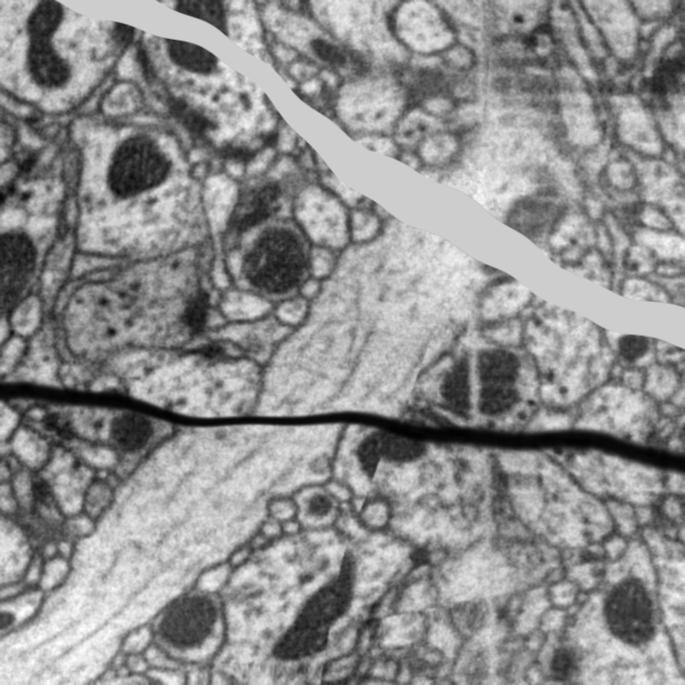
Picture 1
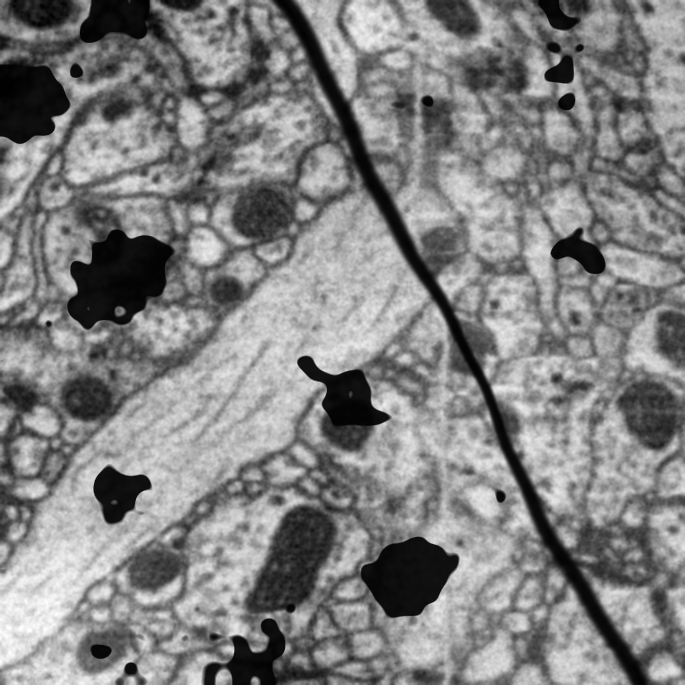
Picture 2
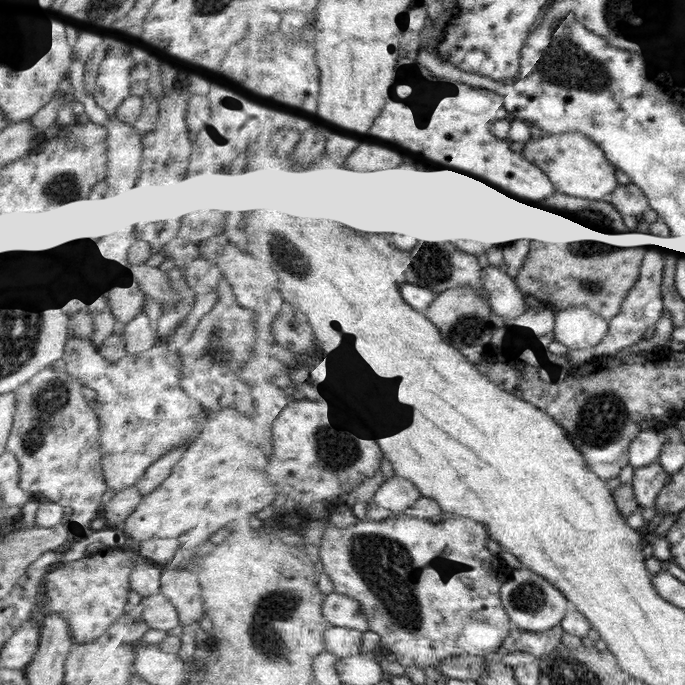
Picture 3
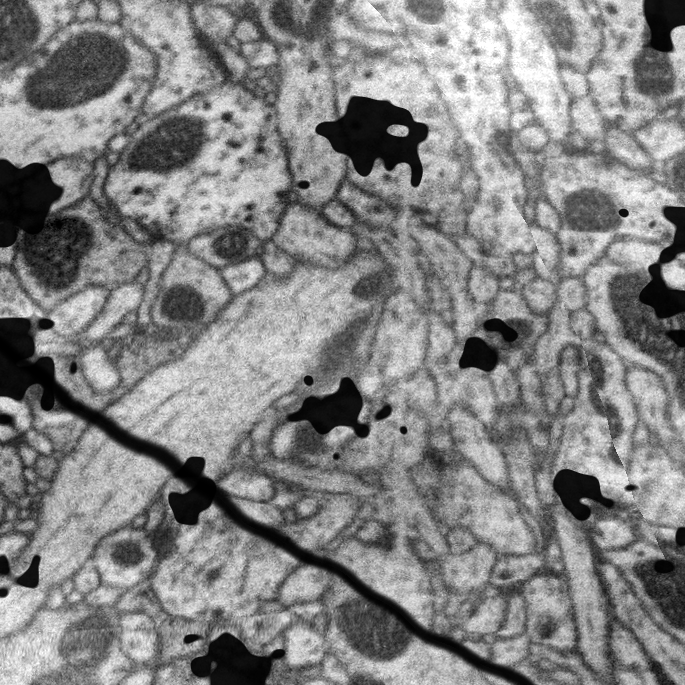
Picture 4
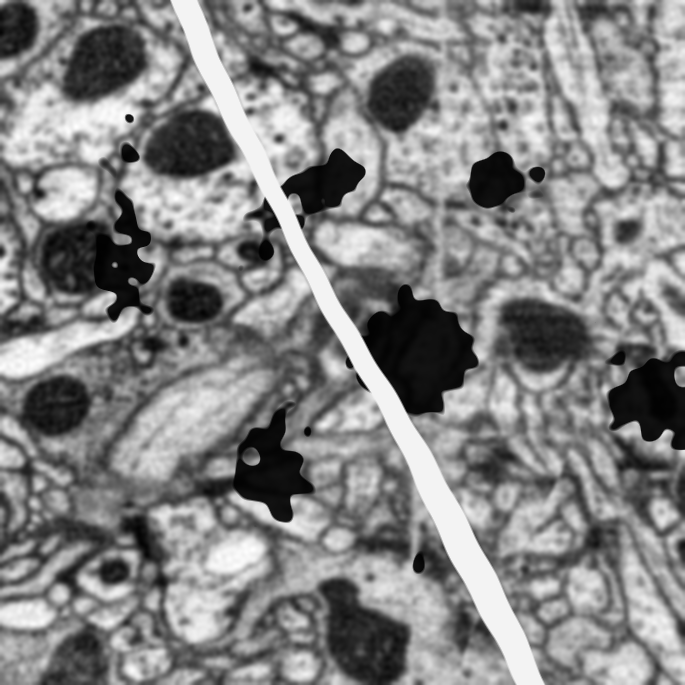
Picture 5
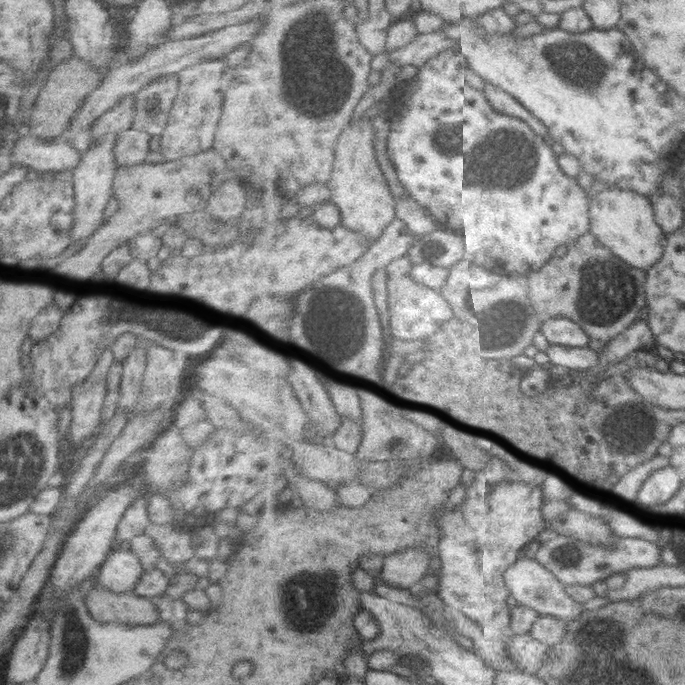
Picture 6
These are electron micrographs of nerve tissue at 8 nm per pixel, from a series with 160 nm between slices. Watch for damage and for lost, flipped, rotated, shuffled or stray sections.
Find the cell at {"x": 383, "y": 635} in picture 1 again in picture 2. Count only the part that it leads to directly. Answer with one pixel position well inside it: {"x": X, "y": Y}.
{"x": 352, "y": 617}

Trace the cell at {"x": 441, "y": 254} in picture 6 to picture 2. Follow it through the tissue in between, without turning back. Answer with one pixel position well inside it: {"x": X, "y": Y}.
{"x": 259, "y": 214}

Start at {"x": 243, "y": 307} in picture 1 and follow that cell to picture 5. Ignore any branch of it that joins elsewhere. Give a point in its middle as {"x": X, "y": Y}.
{"x": 18, "y": 358}

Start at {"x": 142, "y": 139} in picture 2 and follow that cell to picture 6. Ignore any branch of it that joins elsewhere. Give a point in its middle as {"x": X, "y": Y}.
{"x": 624, "y": 222}

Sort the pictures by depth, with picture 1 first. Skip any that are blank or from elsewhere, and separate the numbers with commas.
1, 2, 3, 4, 5, 6

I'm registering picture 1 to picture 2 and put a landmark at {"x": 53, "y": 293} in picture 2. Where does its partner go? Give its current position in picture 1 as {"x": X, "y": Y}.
{"x": 83, "y": 364}

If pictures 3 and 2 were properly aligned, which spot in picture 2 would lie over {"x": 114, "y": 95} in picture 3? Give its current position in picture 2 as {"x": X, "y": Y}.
{"x": 577, "y": 146}

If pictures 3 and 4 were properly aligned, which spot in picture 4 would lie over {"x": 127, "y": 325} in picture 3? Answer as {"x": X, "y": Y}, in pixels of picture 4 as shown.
{"x": 540, "y": 338}

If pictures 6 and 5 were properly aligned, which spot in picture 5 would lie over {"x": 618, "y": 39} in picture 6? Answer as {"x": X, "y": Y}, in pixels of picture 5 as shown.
{"x": 78, "y": 21}

